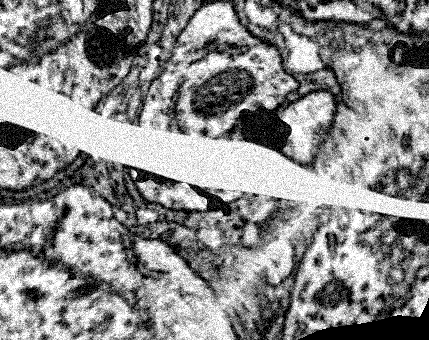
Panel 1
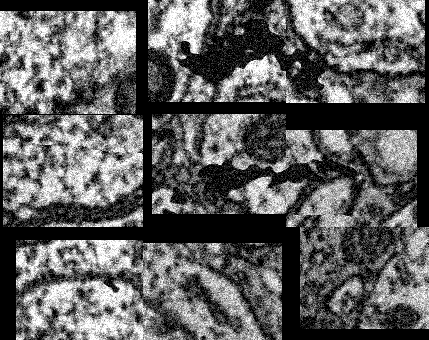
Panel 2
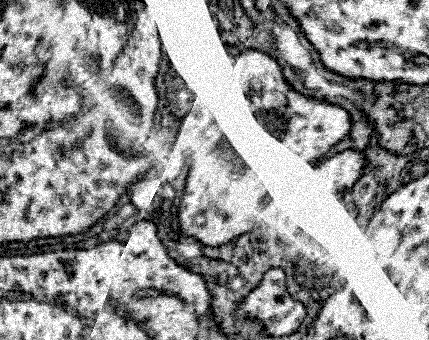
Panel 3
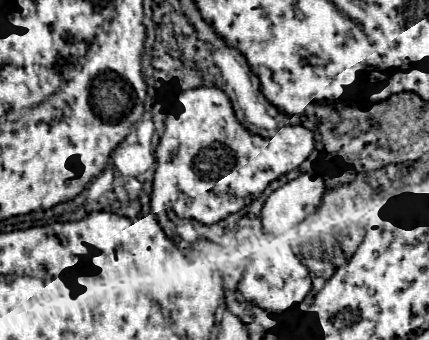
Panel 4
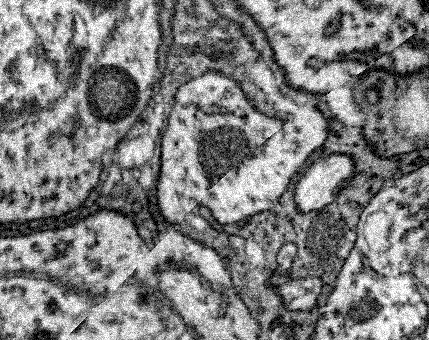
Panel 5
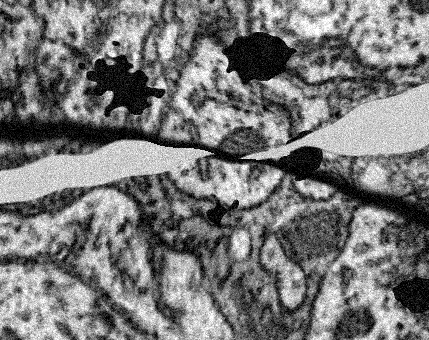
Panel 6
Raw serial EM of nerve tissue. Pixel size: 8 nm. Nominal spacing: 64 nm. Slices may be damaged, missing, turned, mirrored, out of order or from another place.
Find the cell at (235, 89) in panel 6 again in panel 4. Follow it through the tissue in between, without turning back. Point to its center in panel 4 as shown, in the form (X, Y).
(209, 164)

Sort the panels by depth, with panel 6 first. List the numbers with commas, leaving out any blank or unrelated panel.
6, 1, 2, 5, 3, 4

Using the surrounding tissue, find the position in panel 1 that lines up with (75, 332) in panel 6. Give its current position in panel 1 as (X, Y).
(44, 314)

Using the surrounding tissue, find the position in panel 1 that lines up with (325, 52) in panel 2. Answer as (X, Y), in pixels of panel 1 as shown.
(279, 12)

